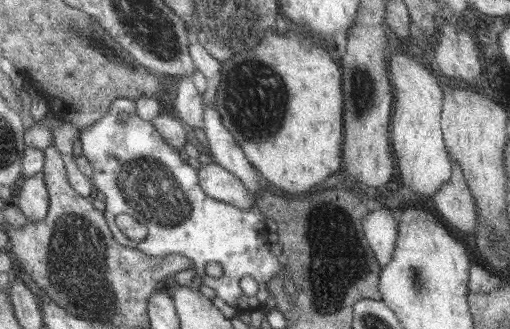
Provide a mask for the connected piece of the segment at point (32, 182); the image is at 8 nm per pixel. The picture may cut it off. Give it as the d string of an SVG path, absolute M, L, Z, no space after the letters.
M44 172L24 180L24 188L20 190L18 196L18 206L32 222L42 222L48 218L52 202L50 202L50 190Z

